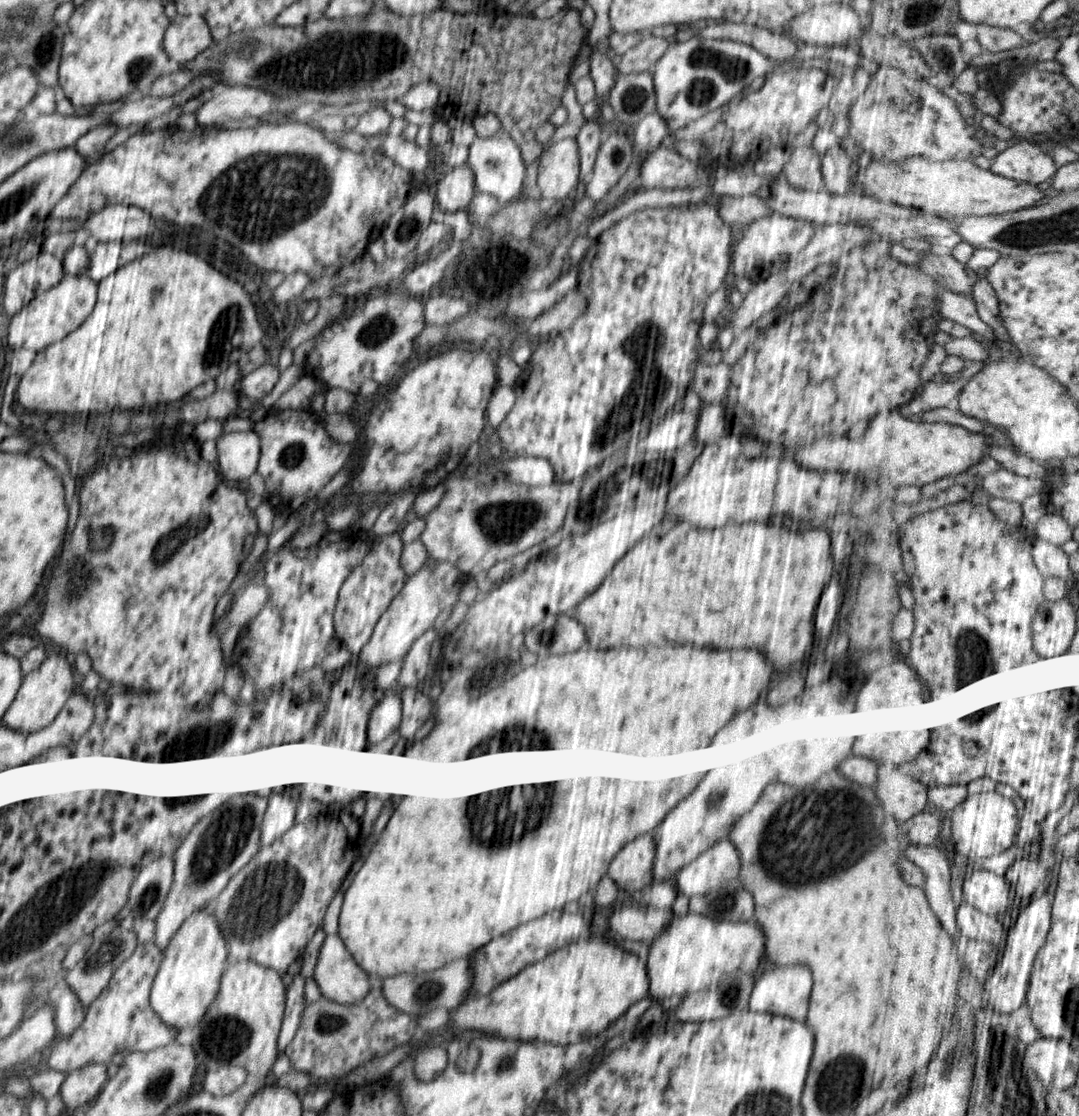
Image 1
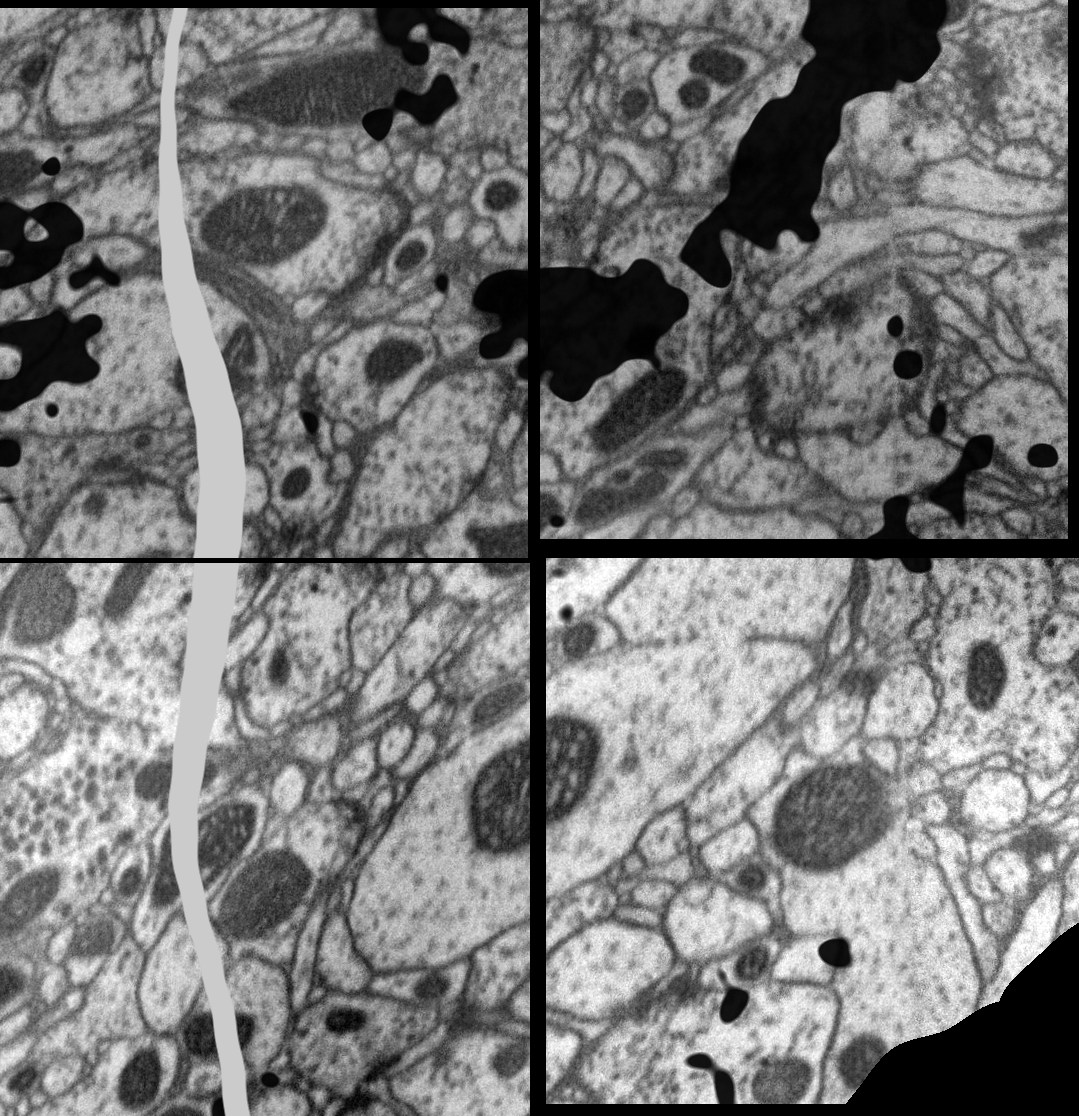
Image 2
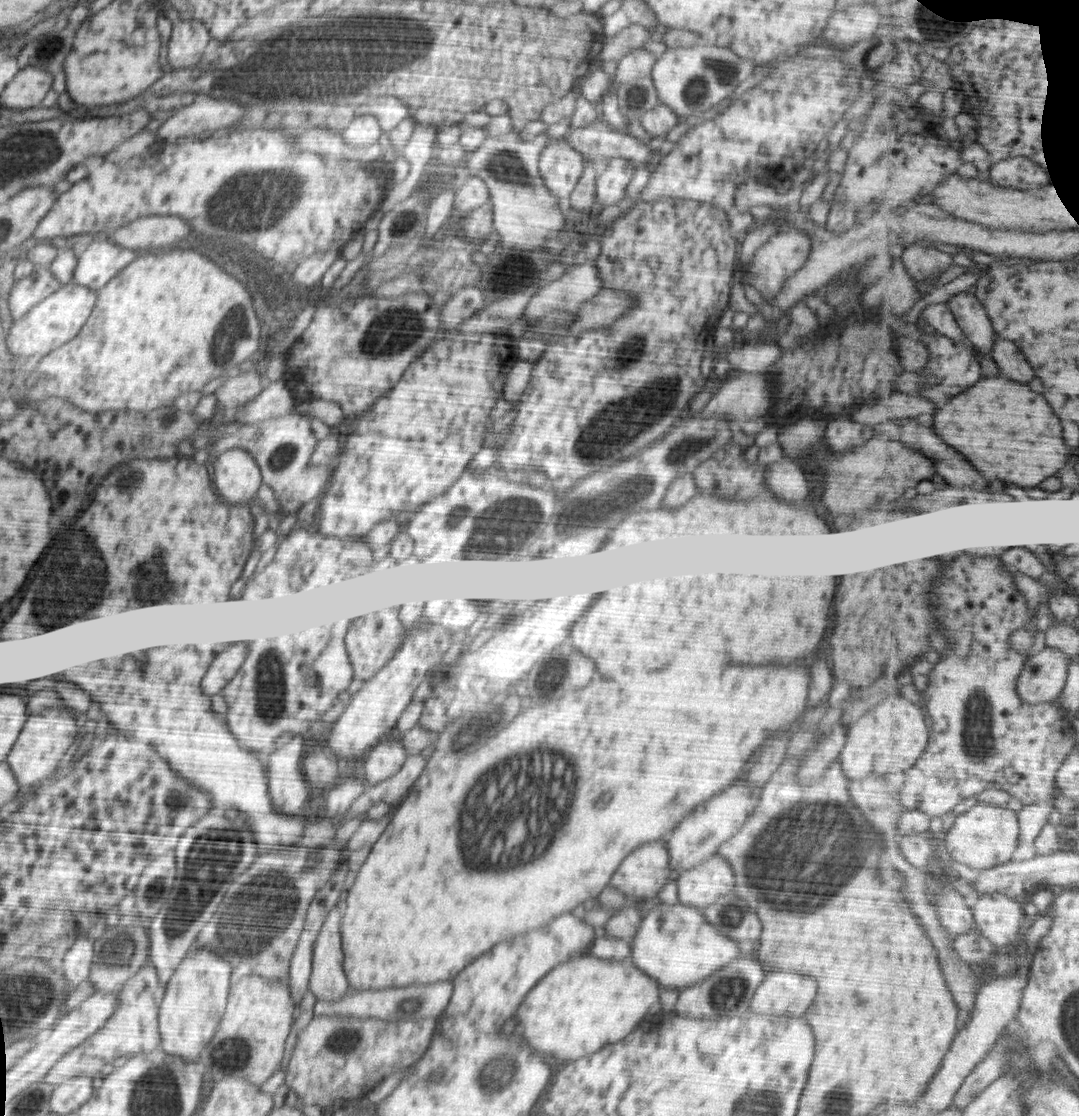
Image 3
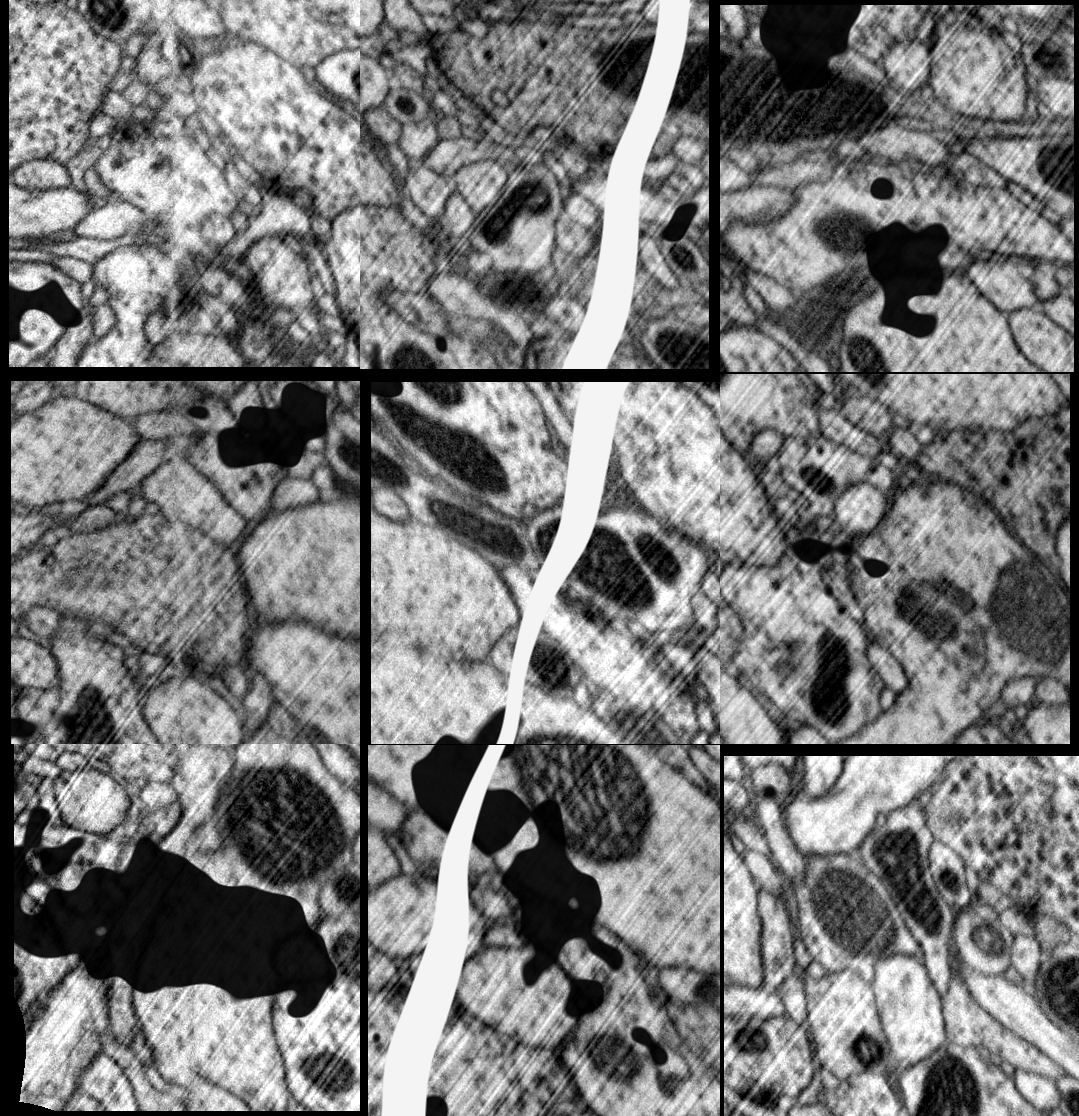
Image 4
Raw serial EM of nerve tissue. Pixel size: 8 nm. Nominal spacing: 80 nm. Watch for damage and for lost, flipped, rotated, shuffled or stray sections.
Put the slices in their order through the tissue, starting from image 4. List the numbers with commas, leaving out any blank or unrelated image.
4, 3, 2, 1

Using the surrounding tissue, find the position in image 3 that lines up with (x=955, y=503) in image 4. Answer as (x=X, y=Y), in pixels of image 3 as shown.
(x=145, y=476)

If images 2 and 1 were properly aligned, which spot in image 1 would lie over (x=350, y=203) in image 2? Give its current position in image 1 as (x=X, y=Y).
(x=346, y=175)

